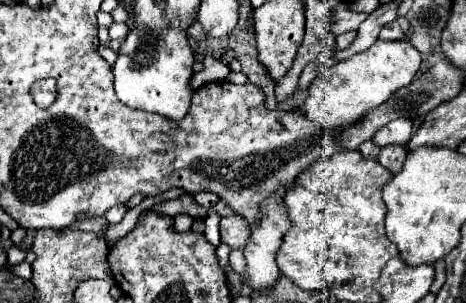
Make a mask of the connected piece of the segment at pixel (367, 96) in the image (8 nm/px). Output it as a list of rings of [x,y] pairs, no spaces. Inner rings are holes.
[[[376,40],[368,50],[338,62],[326,70],[310,86],[310,94],[304,104],[304,112],[312,122],[328,126],[332,130],[356,124],[368,110],[374,110],[386,102],[396,90],[408,86],[414,74],[420,70],[420,54],[406,40]]]

